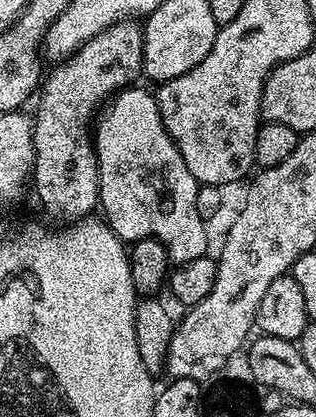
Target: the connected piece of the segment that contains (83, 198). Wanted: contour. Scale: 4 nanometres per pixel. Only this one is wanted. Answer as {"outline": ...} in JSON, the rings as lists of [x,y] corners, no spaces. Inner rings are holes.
{"outline":[[[137,20],[117,21],[112,27],[108,27],[104,31],[100,31],[100,35],[96,35],[92,39],[88,39],[83,45],[78,48],[72,56],[66,58],[65,61],[55,64],[54,69],[45,74],[44,80],[40,85],[40,96],[38,101],[38,117],[33,118],[34,123],[34,167],[32,170],[32,189],[38,192],[40,200],[46,204],[46,209],[54,217],[59,217],[59,222],[73,223],[79,219],[85,219],[99,208],[98,200],[98,160],[94,154],[94,146],[92,144],[92,122],[95,120],[96,114],[103,108],[104,103],[109,102],[110,98],[118,93],[121,89],[133,86],[137,77],[143,76],[142,72],[142,28]]]}

